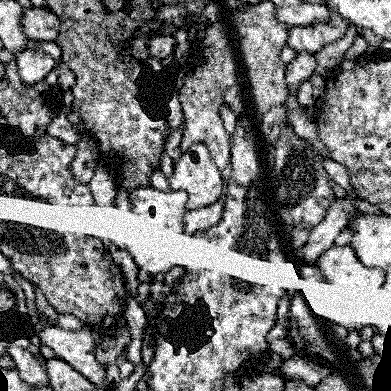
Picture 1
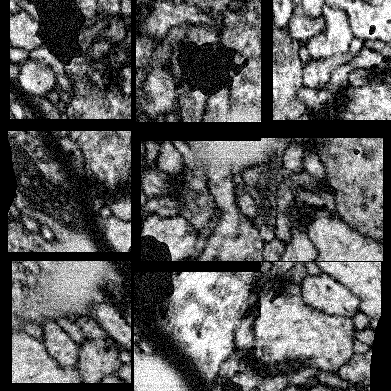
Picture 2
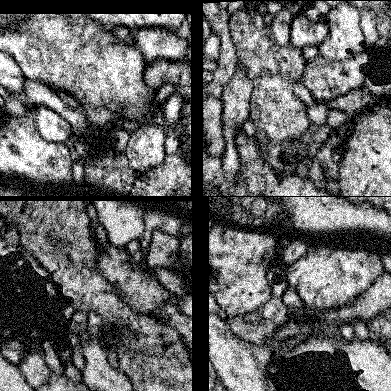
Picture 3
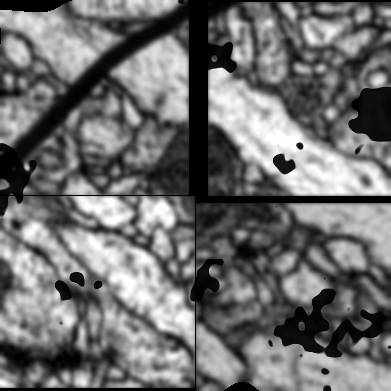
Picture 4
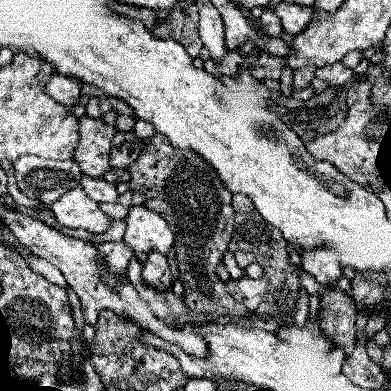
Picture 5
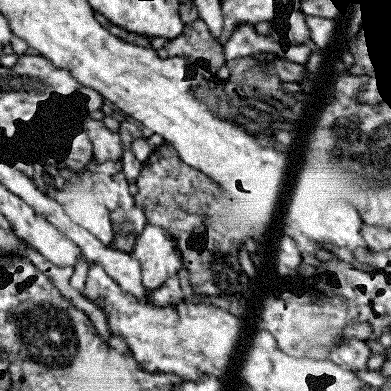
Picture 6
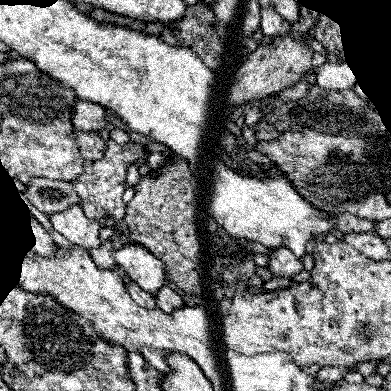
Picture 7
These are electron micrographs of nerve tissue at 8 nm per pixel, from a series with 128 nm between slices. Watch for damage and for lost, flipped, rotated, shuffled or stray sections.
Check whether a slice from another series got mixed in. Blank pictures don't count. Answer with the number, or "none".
none

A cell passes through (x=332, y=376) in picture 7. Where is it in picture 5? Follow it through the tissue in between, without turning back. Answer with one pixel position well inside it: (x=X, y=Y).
(x=363, y=373)

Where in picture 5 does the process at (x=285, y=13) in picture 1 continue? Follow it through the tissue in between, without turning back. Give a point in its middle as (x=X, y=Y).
(x=295, y=19)

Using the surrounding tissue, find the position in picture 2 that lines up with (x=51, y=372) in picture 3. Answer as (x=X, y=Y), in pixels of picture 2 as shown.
(x=88, y=359)

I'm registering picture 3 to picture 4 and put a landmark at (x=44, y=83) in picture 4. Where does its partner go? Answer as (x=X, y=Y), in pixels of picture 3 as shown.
(x=28, y=98)

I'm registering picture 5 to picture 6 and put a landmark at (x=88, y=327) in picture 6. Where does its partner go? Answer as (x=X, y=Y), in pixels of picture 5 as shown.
(x=70, y=313)

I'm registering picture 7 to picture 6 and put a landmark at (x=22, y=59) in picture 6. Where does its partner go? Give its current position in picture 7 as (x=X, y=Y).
(x=9, y=68)

